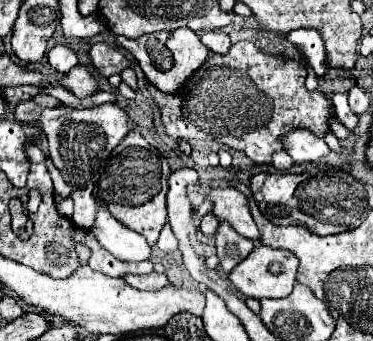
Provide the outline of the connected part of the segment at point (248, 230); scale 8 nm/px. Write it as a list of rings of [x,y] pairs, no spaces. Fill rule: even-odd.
[[[202,187],[198,193],[204,197],[210,197],[214,201],[212,213],[218,219],[232,223],[232,227],[248,239],[254,239],[254,241],[260,239],[260,231],[250,215],[250,203],[248,203],[248,197],[244,193],[240,193],[234,187],[226,187],[226,189]]]

